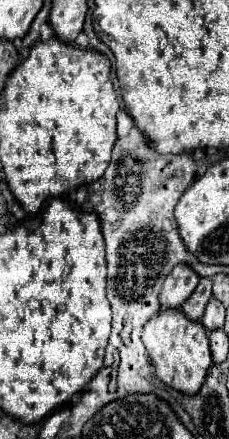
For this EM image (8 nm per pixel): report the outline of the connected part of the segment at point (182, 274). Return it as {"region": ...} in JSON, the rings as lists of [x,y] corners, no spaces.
{"region":[[[176,266],[164,280],[160,290],[160,304],[164,308],[182,308],[182,304],[198,286],[198,280],[200,278],[194,274],[194,270],[190,270],[190,266]]]}

